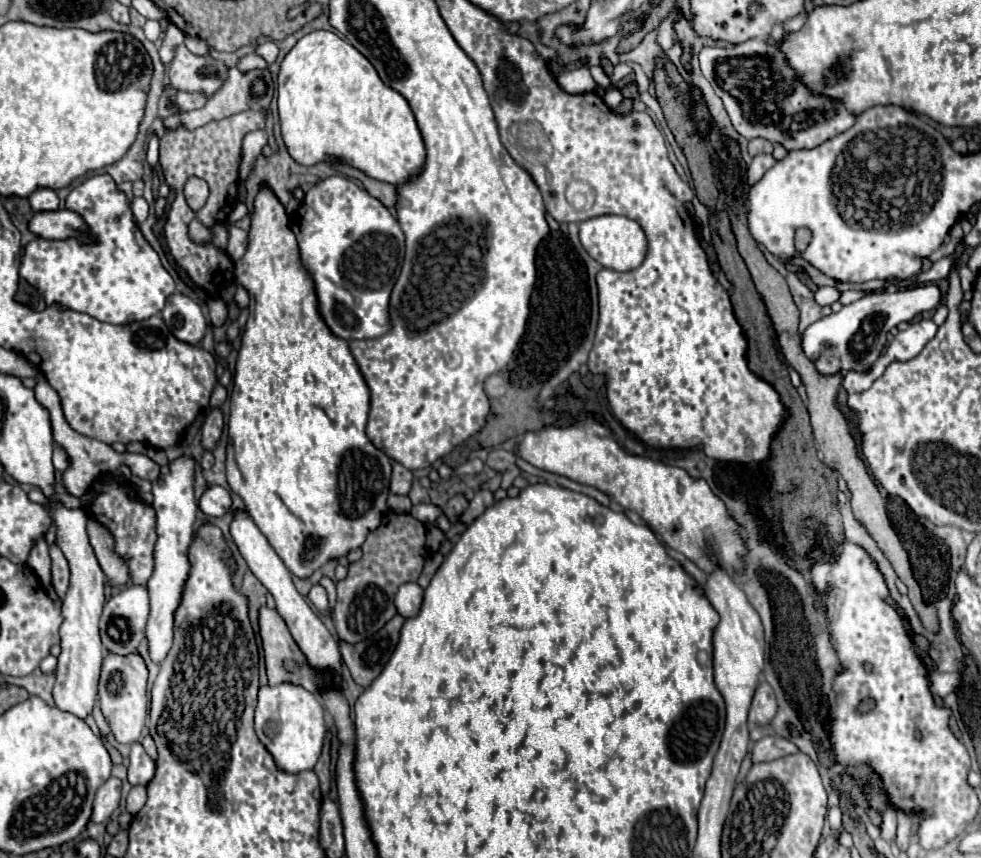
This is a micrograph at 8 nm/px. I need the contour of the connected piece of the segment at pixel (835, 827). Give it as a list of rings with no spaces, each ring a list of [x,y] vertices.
[[[839,806],[830,807],[827,819],[833,832],[837,832],[842,826],[842,811]]]

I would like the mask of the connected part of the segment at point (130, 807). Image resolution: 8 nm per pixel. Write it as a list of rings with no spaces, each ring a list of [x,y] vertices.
[[[134,786],[132,790],[130,790],[130,794],[128,794],[128,798],[126,798],[126,810],[130,812],[130,814],[136,814],[142,806],[144,806],[144,802],[146,802],[146,788],[144,786]]]

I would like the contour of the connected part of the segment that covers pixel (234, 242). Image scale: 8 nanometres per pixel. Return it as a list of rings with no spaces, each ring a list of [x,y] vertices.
[[[232,224],[230,226],[230,240],[228,240],[226,252],[230,254],[232,260],[240,260],[244,256],[246,248],[248,248],[248,232],[244,232],[244,230],[240,230],[240,228],[236,228]]]

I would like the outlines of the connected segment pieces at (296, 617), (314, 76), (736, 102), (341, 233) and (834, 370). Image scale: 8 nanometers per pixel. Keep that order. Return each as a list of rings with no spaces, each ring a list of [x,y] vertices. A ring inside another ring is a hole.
[[[234,510],[232,522],[230,522],[230,534],[232,534],[234,544],[238,546],[240,556],[246,560],[248,568],[252,570],[252,574],[272,594],[272,598],[276,602],[278,614],[288,624],[292,638],[296,640],[296,644],[300,646],[300,650],[306,654],[310,666],[314,666],[314,668],[334,668],[334,670],[340,670],[338,642],[332,638],[332,634],[322,624],[322,620],[312,612],[312,608],[306,604],[306,600],[298,594],[298,590],[292,584],[292,576],[288,572],[288,568],[284,566],[284,562],[280,560],[280,556],[274,552],[274,548],[268,544],[268,540],[262,536],[262,532],[258,530],[258,526],[254,524],[254,520],[250,518],[250,514],[246,510]]]
[[[314,30],[284,56],[278,72],[278,114],[284,144],[298,164],[340,160],[394,186],[424,166],[424,142],[404,96],[388,88],[376,68],[334,32]]]
[[[752,38],[734,48],[704,46],[700,50],[702,74],[724,102],[734,128],[748,140],[766,138],[772,144],[784,144],[786,150],[814,148],[848,130],[856,116],[846,110],[842,100],[814,96],[810,88],[798,84],[798,74],[786,64],[778,44],[782,44],[782,38],[776,44]]]
[[[332,176],[306,192],[302,206],[290,218],[290,228],[298,240],[300,262],[314,282],[320,316],[330,332],[342,340],[378,338],[386,334],[390,330],[390,292],[404,260],[404,234],[390,210],[352,180],[344,176]]]
[[[922,284],[916,288],[906,288],[898,292],[874,292],[870,296],[864,296],[848,306],[842,306],[842,310],[832,312],[814,324],[810,324],[802,332],[802,352],[814,362],[816,370],[822,376],[832,376],[840,372],[868,372],[872,364],[880,358],[880,354],[886,348],[886,336],[892,328],[896,328],[900,322],[912,320],[916,314],[924,310],[932,310],[940,304],[940,290],[936,284]],[[828,350],[828,354],[836,356],[840,366],[826,366],[822,354]]]

